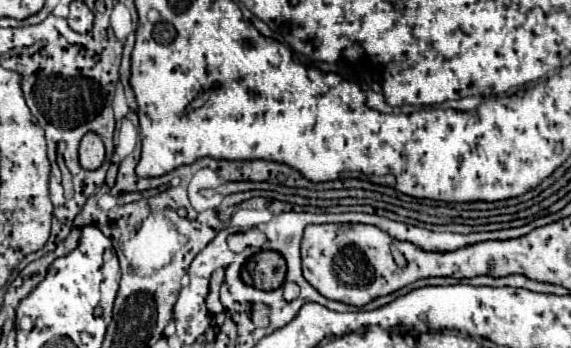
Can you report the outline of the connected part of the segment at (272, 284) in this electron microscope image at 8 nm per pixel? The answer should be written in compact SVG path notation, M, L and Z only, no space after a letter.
M259 251L253 257L255 265L253 269L243 267L241 269L241 279L243 283L263 289L263 291L273 291L283 285L285 273L287 273L287 263L281 253L277 251Z

